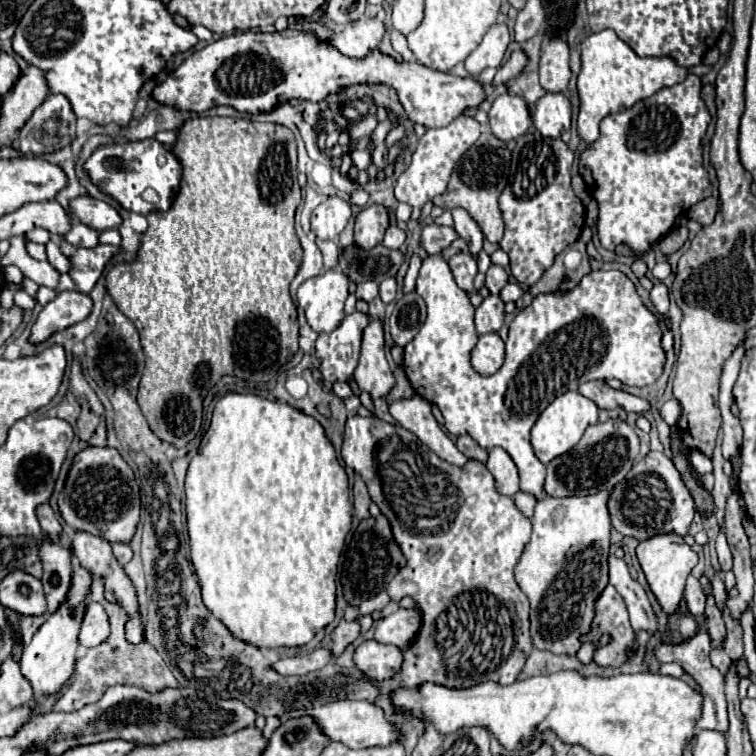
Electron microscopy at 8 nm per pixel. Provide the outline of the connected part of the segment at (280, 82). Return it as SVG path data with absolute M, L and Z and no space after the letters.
M285 29L275 33L253 33L245 31L239 35L229 35L213 41L211 45L195 51L189 55L181 67L177 67L159 87L153 91L153 99L157 99L163 105L171 105L183 111L201 113L217 105L229 105L241 113L267 113L275 109L281 103L287 103L291 99L305 99L305 101L323 101L327 95L339 93L345 87L351 85L387 85L395 89L405 115L423 127L447 127L455 117L459 117L467 107L479 107L485 99L481 83L477 83L473 77L455 77L451 73L433 71L429 67L419 65L417 61L401 61L397 63L393 57L377 51L371 51L365 55L365 59L349 59L347 55L341 55L331 43L319 39L311 31L297 31L297 29Z

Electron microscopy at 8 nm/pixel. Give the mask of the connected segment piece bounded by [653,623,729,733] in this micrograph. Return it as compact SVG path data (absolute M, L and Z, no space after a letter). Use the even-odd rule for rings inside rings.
M701 623L699 633L693 639L683 641L681 645L675 645L675 647L667 647L667 643L663 643L653 653L659 663L667 663L667 661L679 663L685 669L685 673L689 673L695 679L695 683L699 685L699 693L703 697L703 709L701 709L701 719L697 721L697 729L713 729L713 731L727 733L729 721L727 721L727 701L725 701L725 693L723 693L723 675L719 673L719 669L715 669L711 665L709 649L711 649L709 647L709 629L707 629L707 623Z

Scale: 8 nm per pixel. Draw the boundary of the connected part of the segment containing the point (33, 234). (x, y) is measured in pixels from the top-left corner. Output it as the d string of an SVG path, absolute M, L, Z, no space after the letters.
M37 227L37 229L33 229L33 231L29 231L25 237L25 243L41 243L41 245L45 245L47 241L49 241L49 231L45 231L45 229L41 229L41 227Z

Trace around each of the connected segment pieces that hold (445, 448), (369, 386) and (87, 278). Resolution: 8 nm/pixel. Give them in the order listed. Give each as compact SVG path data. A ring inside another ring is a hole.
M415 395L411 399L395 401L389 407L389 411L405 429L415 433L421 439L421 443L425 443L437 457L441 457L443 461L453 463L457 467L465 467L465 463L469 459L441 431L437 419L431 413L431 403L429 401L425 401L423 397Z
M371 319L363 331L361 357L353 377L359 389L367 391L373 399L385 397L395 385L395 377L385 359L385 331L379 319Z
M97 245L93 249L77 247L77 251L69 257L69 277L73 279L75 289L81 293L89 293L95 287L97 279L103 273L103 267L113 257L113 253L117 253L115 245Z

